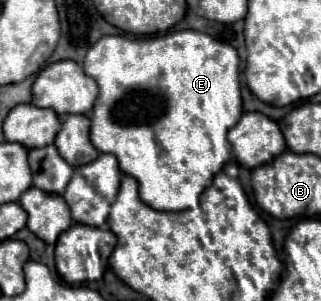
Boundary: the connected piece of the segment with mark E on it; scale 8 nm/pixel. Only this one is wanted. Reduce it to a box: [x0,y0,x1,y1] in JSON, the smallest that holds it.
[83,30,242,212]

